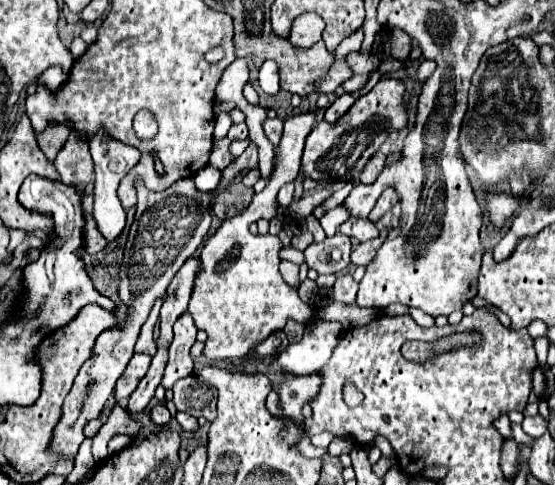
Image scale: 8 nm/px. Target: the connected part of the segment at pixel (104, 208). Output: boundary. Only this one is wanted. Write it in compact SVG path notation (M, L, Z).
M101 128L93 136L89 136L87 142L89 142L91 158L93 158L93 164L95 164L95 190L93 190L95 204L93 204L93 218L97 222L99 232L107 240L115 240L121 234L123 226L125 226L125 210L123 210L123 206L121 206L121 202L117 198L117 186L119 186L121 178L139 162L141 154L135 148L131 148L131 146L115 140L113 136L109 136Z

